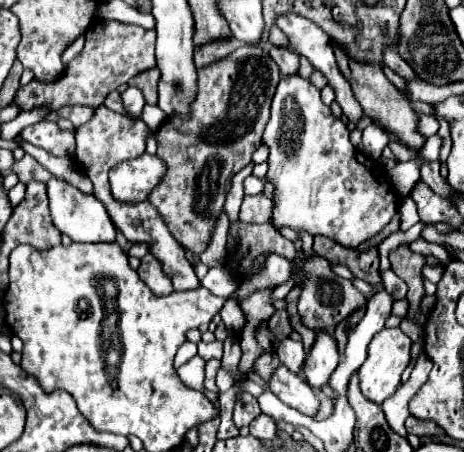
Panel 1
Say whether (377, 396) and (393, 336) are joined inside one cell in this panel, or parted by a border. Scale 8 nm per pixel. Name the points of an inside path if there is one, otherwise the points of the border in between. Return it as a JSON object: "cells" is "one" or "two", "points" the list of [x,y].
{"cells":"one","points":[[383,366]]}

